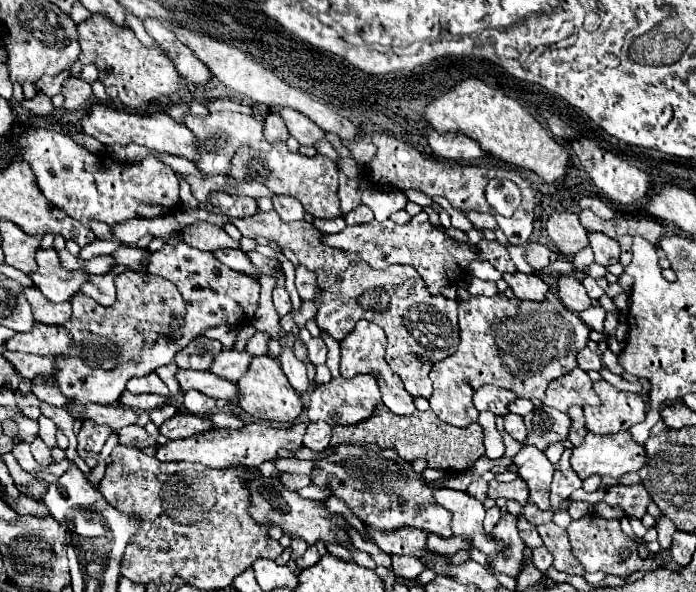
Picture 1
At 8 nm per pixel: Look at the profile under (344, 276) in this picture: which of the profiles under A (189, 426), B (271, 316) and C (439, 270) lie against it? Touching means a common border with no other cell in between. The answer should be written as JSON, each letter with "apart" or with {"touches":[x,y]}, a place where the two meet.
{"A":"apart","B":"apart","C":{"touches":[379,268]}}

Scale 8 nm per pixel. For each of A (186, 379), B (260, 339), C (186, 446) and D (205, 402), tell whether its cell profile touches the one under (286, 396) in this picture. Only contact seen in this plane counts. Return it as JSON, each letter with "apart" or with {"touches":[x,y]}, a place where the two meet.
{"A":{"touches":[237,392]},"B":{"touches":[259,354]},"C":{"touches":[269,421]},"D":"apart"}

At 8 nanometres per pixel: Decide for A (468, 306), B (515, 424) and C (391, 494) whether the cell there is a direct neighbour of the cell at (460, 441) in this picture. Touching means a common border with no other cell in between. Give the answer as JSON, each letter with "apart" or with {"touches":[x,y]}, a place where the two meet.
{"A":{"touches":[448,422]},"B":"apart","C":{"touches":[378,449]}}

